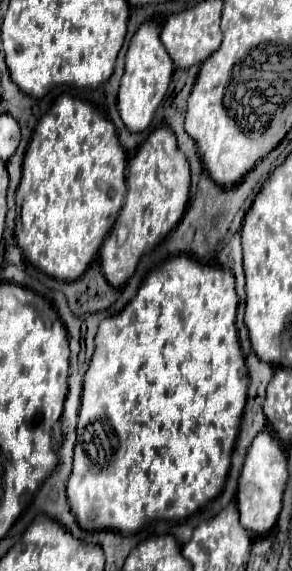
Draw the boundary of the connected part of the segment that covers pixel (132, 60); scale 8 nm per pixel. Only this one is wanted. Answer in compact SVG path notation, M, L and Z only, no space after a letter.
M145 21L139 27L139 31L133 35L131 45L127 49L125 73L121 79L119 99L117 99L117 109L119 109L119 115L121 115L127 131L141 133L151 125L153 115L159 109L159 105L167 93L173 71L175 71L175 65L173 65L167 49L163 49L163 43L159 41L159 27L153 21Z

